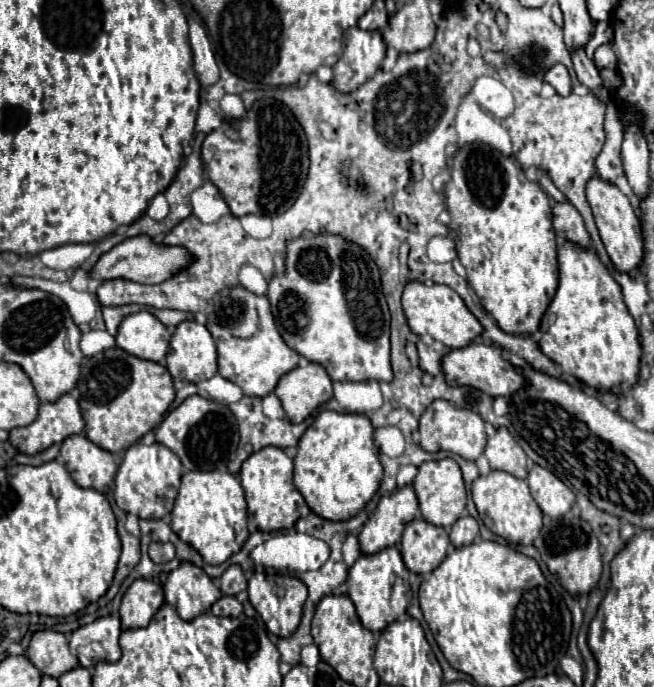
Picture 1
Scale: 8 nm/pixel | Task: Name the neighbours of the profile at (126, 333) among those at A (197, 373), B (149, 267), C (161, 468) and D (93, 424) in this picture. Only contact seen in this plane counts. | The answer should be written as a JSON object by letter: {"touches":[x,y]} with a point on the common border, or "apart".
{"A":{"touches":[168,343]},"B":"apart","C":"apart","D":{"touches":[136,356]}}

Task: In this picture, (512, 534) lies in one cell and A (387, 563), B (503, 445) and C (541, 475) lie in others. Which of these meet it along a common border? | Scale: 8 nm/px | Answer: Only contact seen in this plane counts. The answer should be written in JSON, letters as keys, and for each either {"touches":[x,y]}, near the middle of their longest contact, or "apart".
{"A":"apart","B":{"touches":[512,474]},"C":{"touches":[534,499]}}

